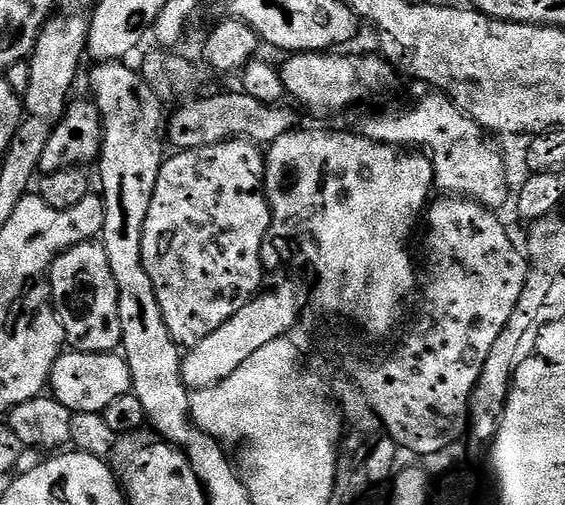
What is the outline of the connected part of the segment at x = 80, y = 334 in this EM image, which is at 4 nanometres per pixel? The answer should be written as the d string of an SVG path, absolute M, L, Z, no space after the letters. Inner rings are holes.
M97 240L85 241L82 245L73 245L64 250L50 265L48 274L50 295L54 302L54 311L66 332L66 345L79 353L113 353L122 344L120 331L120 311L118 310L118 288L116 279L112 279L112 266L108 264L108 255Z

